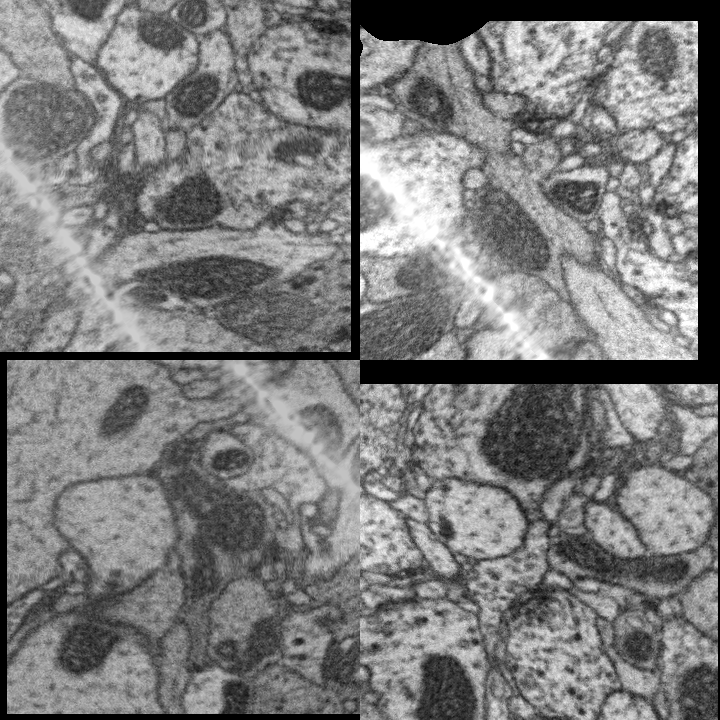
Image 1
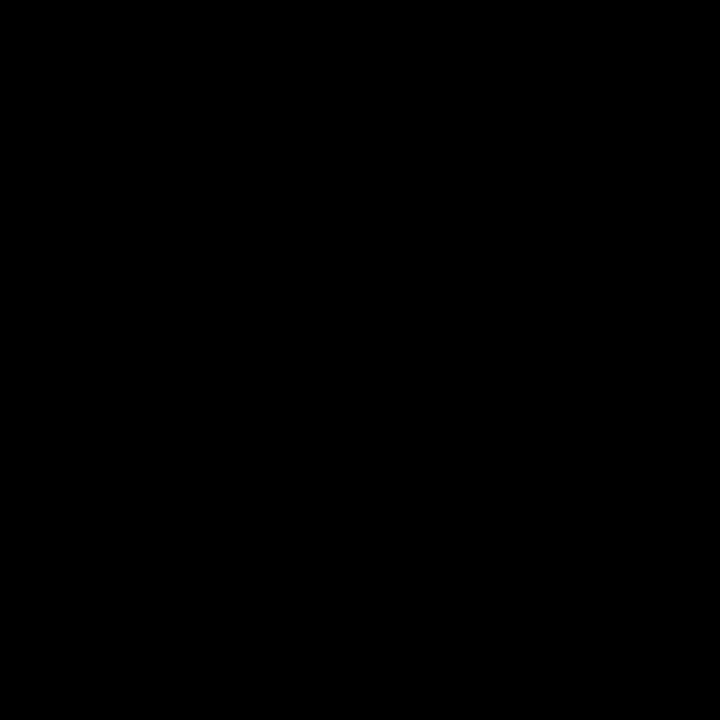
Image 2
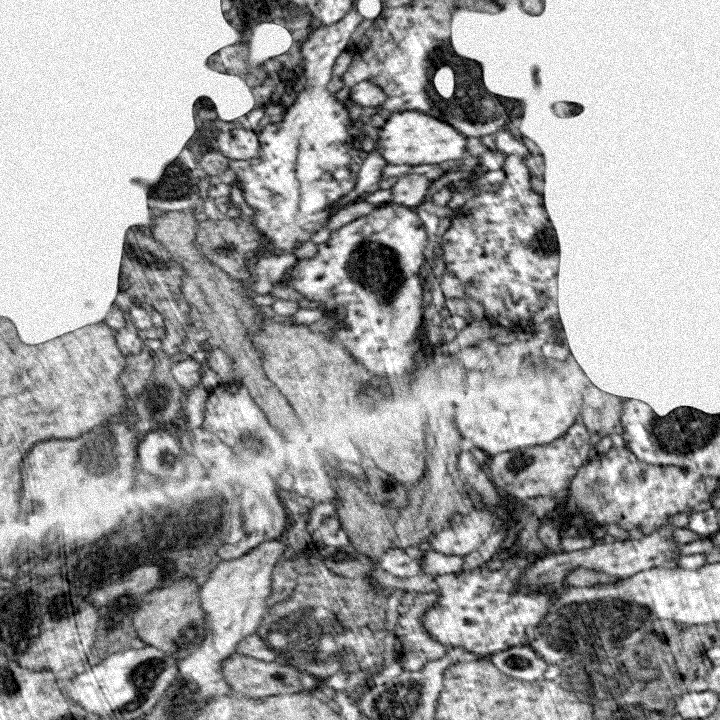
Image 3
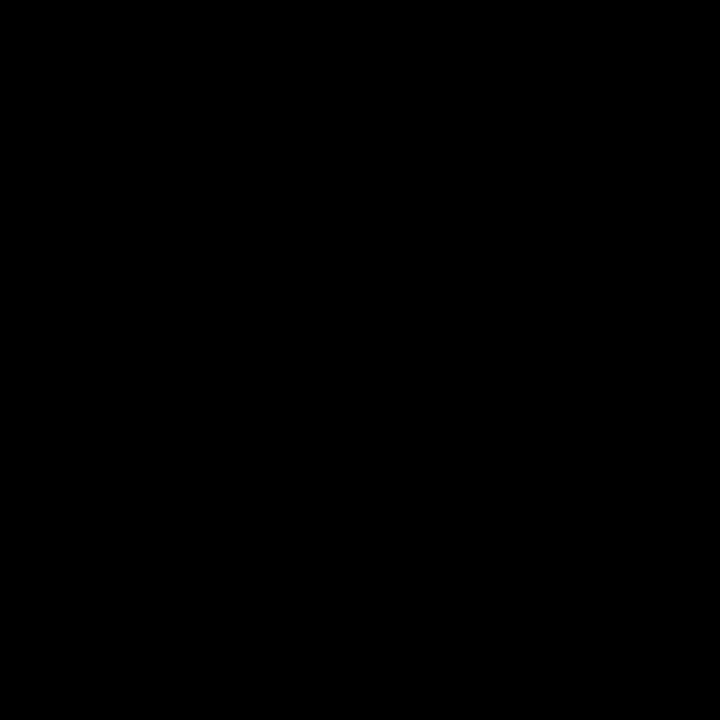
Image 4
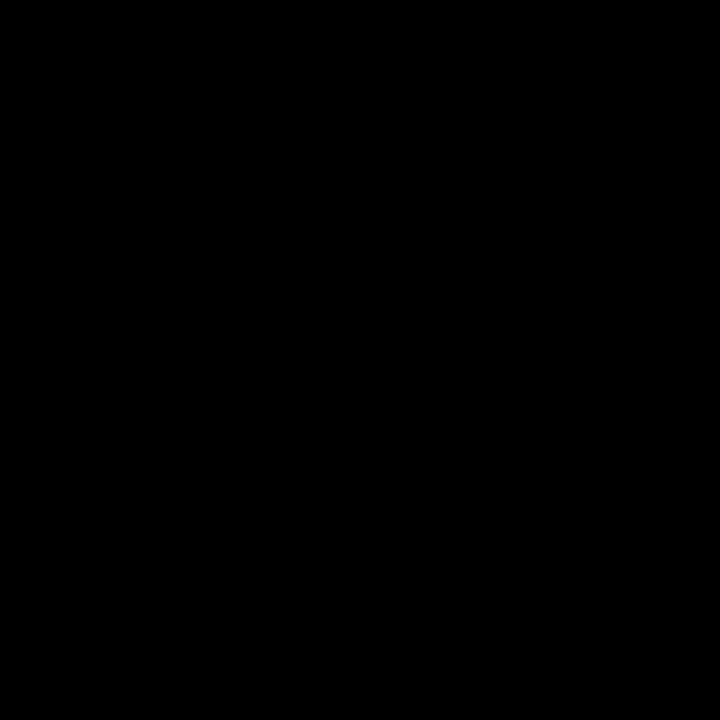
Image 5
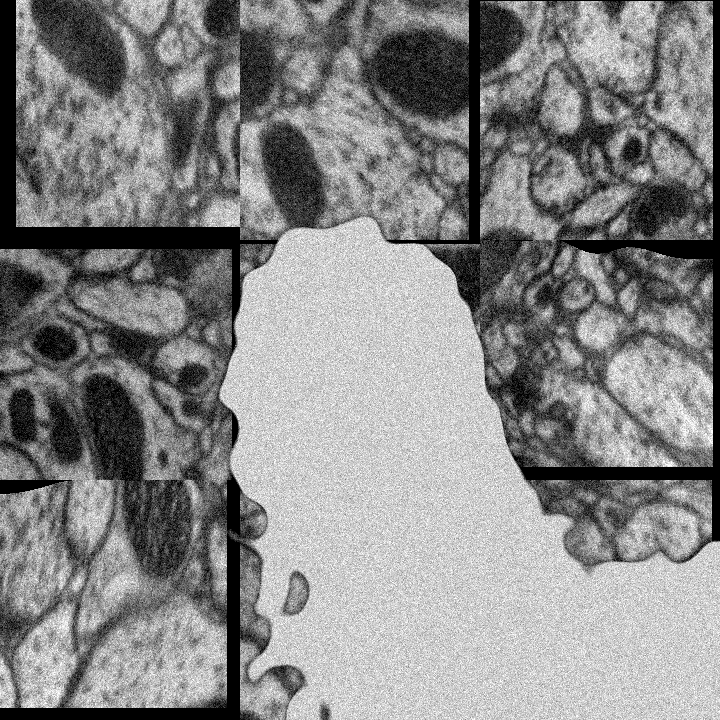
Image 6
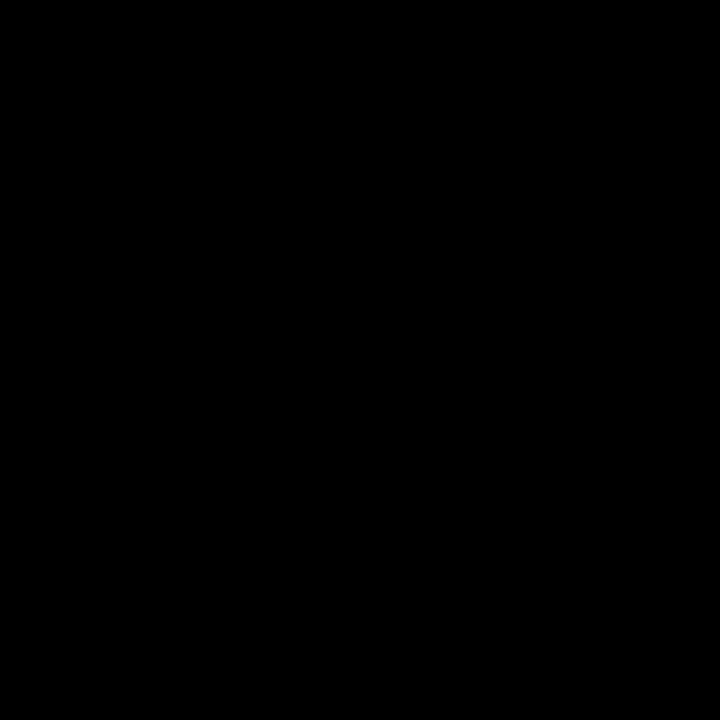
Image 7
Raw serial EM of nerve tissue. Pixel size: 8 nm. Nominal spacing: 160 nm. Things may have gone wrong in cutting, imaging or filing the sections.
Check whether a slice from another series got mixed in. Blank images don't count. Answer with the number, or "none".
6

